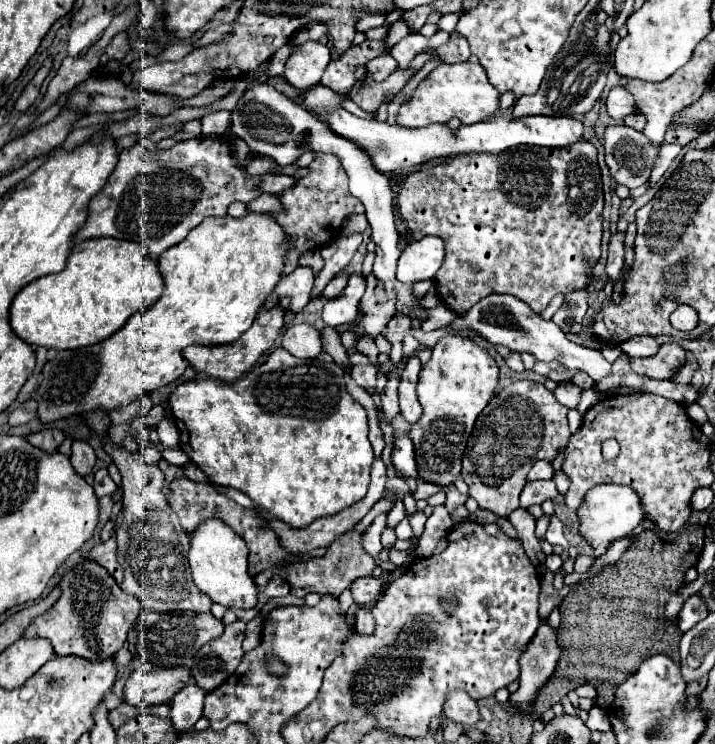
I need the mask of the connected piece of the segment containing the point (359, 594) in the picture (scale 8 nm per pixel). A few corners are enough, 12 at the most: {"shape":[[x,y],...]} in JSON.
{"shape":[[357,578],[349,590],[359,606],[367,606],[383,592],[379,578]]}

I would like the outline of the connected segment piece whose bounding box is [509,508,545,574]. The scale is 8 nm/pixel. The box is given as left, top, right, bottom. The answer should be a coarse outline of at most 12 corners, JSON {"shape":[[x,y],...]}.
{"shape":[[525,508],[511,512],[527,556],[545,574],[545,554],[535,538],[535,518]]}

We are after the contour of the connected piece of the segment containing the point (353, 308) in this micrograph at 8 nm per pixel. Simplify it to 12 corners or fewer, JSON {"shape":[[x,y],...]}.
{"shape":[[361,272],[349,274],[341,296],[323,308],[327,326],[349,324],[367,288]]}

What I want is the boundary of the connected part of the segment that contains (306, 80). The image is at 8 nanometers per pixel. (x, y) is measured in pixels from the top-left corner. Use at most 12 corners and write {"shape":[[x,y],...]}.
{"shape":[[321,42],[295,46],[285,80],[299,90],[319,84],[331,62]]}

